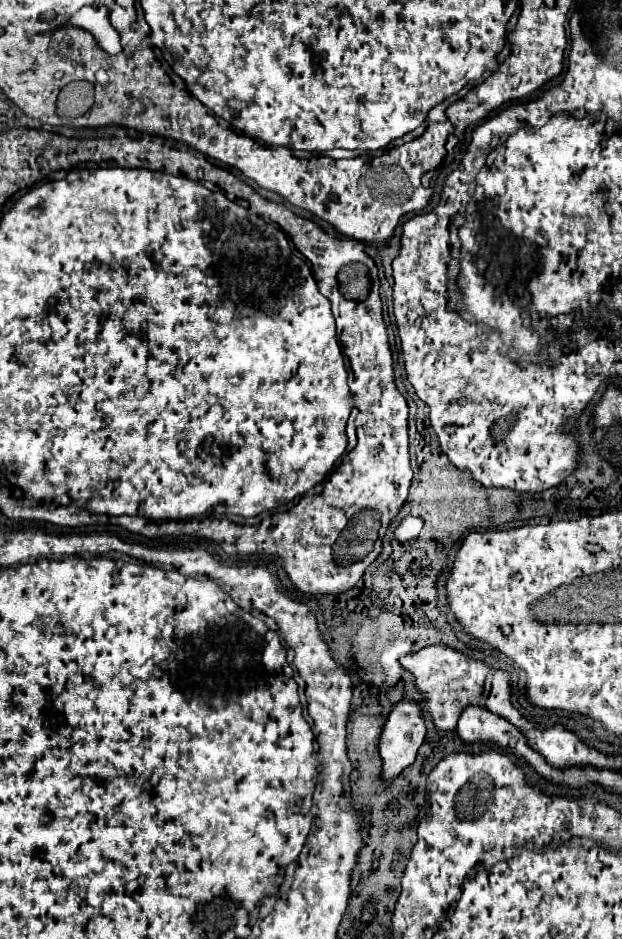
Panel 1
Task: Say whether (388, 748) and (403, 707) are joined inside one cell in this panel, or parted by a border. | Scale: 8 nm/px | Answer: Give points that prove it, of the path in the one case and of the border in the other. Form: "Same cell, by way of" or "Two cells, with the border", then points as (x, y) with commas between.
Same cell, by way of (395, 731)

